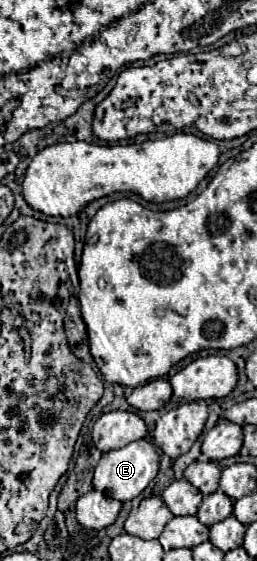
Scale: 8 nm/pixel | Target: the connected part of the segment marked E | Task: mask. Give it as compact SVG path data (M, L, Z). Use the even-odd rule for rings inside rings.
M136 440L136 442L130 442L128 446L120 448L120 450L112 450L112 452L106 452L96 470L94 470L94 488L104 492L106 496L112 496L120 502L126 502L126 500L132 500L134 496L138 496L158 474L158 464L160 464L160 456L156 452L156 448L146 440Z

